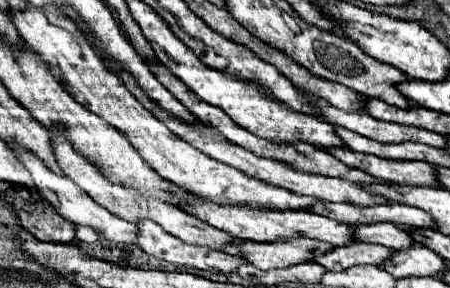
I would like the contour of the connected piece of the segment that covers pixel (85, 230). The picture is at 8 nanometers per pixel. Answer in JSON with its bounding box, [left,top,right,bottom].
[75,227,99,243]

